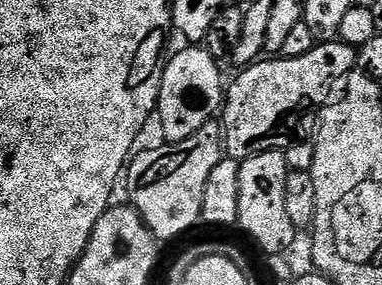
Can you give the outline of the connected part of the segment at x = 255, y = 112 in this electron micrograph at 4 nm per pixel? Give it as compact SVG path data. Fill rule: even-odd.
M336 40L316 43L313 49L304 54L304 56L265 58L244 67L232 86L230 83L221 110L223 143L226 155L243 161L253 157L253 155L259 155L263 151L280 149L283 143L281 143L279 135L283 132L282 122L285 116L300 109L309 108L312 105L315 105L315 108L325 106L334 95L333 88L337 82L344 81L347 75L356 69L357 65L358 51L356 47Z

